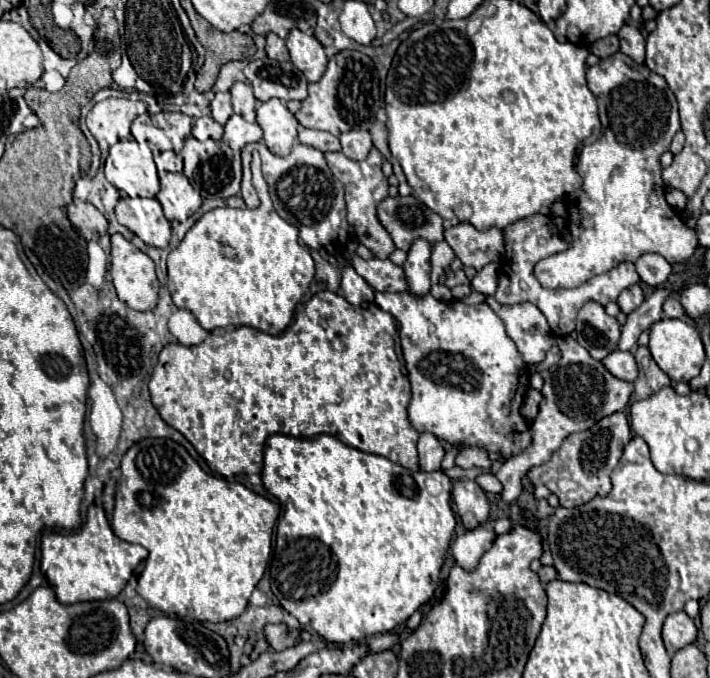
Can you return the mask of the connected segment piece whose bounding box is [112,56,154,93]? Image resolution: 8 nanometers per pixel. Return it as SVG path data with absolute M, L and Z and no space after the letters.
M122 56L122 65L112 73L114 81L124 89L124 91L140 91L140 93L154 93L154 89L142 79L138 77L138 73L134 71L132 63L128 56Z

